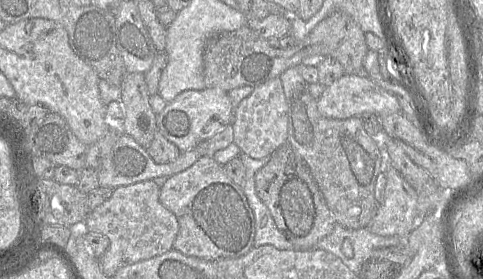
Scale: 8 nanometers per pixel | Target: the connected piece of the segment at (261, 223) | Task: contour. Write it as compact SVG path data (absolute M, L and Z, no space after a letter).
M241 152L238 157L246 170L246 183L243 192L255 217L253 247L258 248L264 245L271 245L278 250L293 250L292 244L278 230L267 206L260 200L256 193L256 172L269 162L271 155L256 160Z

